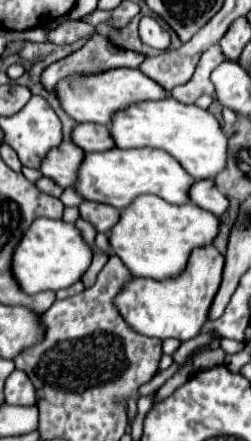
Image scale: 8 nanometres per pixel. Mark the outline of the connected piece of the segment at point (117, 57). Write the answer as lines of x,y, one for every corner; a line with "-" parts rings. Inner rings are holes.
94,34
92,40
84,44
78,52
50,64
42,74
42,84
48,92
54,92
58,80
80,72
80,74
96,74
110,68
138,68
144,62
144,56
138,52
126,52
112,46
104,36

